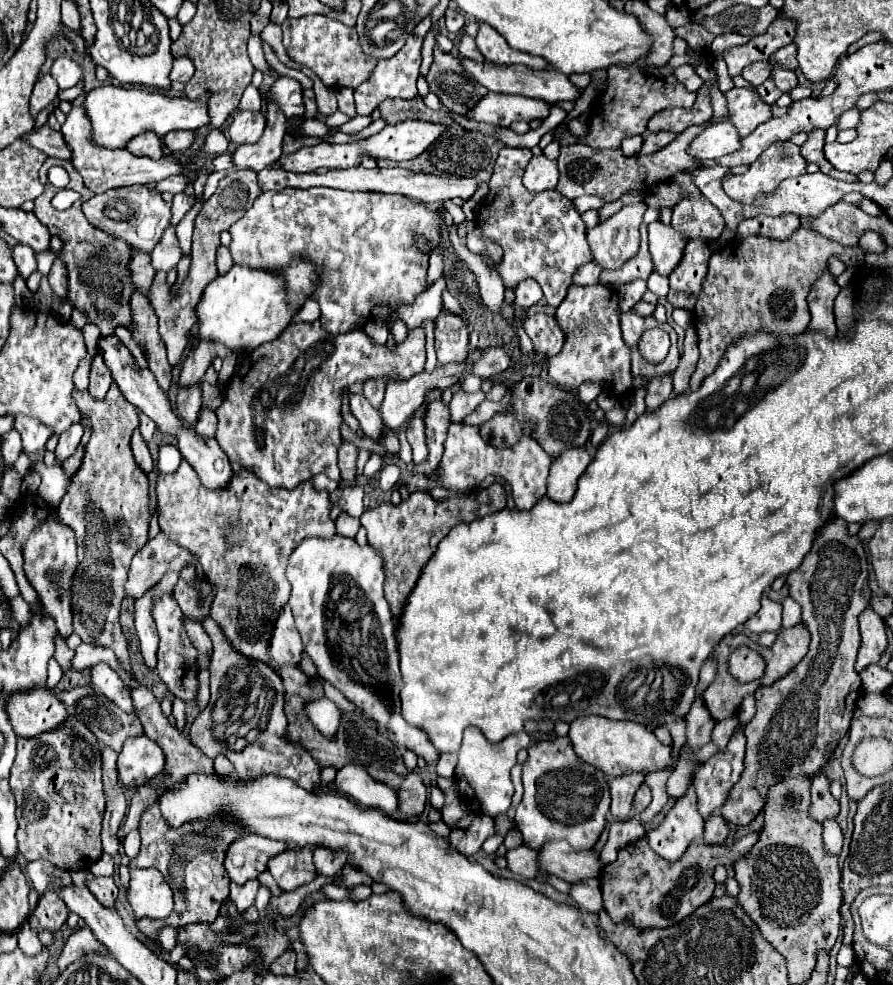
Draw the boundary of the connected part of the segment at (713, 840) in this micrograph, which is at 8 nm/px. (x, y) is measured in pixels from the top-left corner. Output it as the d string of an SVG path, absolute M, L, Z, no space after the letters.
M714 812L708 820L706 820L706 826L704 826L704 840L708 844L722 844L728 836L728 822L722 818L720 812Z

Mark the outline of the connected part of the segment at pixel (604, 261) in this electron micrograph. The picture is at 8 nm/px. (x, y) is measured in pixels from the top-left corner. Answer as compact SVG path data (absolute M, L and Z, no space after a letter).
M628 204L606 222L600 222L594 228L586 230L594 262L602 270L620 268L638 252L638 228L642 224L644 212L646 204Z

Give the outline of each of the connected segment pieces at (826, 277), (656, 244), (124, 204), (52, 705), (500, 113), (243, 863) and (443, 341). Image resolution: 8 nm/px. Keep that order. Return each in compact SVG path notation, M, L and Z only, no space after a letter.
M824 272L812 292L808 294L808 306L812 314L812 322L808 330L812 332L824 332L830 340L836 336L836 324L834 324L834 300L838 296L840 288L830 272Z
M652 222L648 226L648 234L654 270L662 276L668 276L676 268L678 260L682 260L682 252L688 240L672 226L664 226L662 222Z
M128 186L114 188L106 194L96 194L92 200L82 204L82 210L90 224L96 228L110 232L110 236L124 240L132 250L150 252L154 244L162 238L168 222L170 222L170 204L162 200L158 192L152 192L152 186Z
M46 686L14 692L6 698L6 714L12 730L22 738L38 736L66 720L64 702Z
M488 92L474 108L462 114L462 118L486 122L492 126L510 126L516 120L530 122L534 118L546 118L548 110L550 110L548 104L534 98Z
M246 836L246 838L234 840L226 850L226 872L228 872L230 880L244 884L246 880L254 880L260 872L264 872L266 862L282 850L286 850L286 844L282 844L278 840L266 840L264 836Z
M442 312L436 322L436 354L438 364L462 364L470 352L468 328L456 314Z

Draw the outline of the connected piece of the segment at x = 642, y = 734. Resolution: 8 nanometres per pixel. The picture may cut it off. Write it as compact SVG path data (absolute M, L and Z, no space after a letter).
M588 716L578 718L570 724L568 738L574 746L576 756L592 764L594 768L600 768L604 774L622 776L630 772L652 772L670 766L670 748L656 740L656 736L638 722L628 720L610 720L604 716Z

